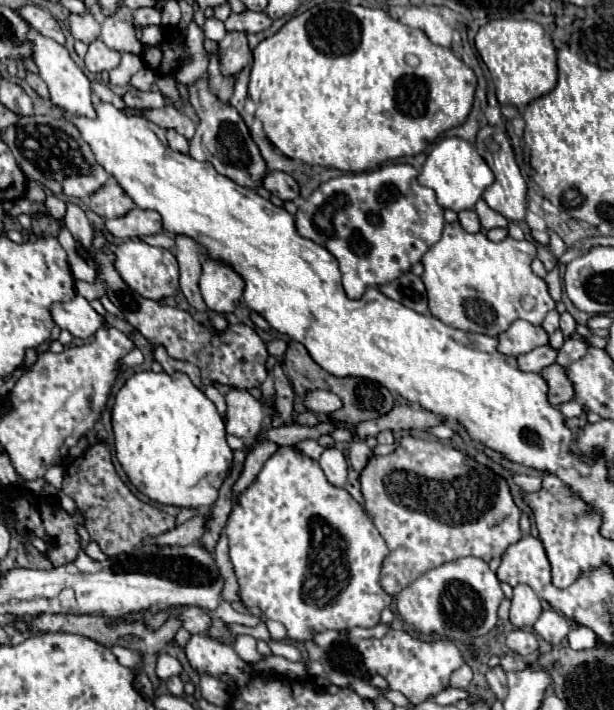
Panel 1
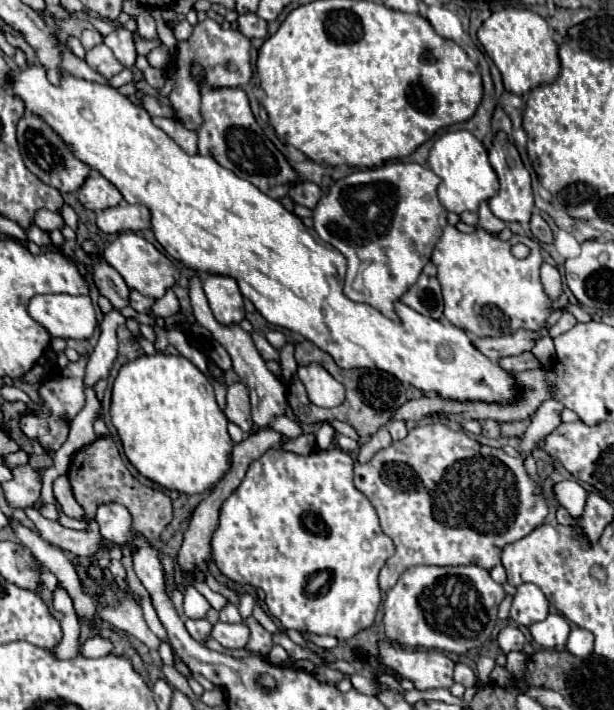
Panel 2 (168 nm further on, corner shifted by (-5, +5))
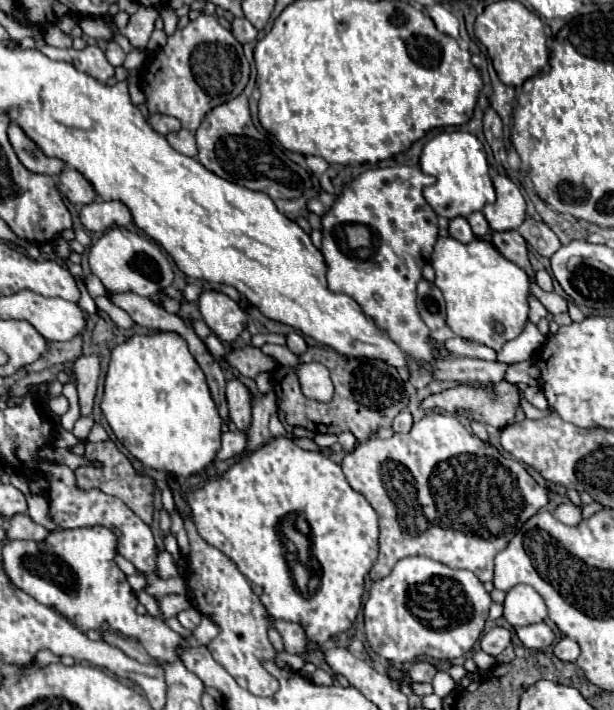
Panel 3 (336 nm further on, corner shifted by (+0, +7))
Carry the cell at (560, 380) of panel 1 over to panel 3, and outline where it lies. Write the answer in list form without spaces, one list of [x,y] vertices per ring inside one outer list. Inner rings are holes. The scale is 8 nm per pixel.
[[[506,379],[494,383],[492,387],[472,387],[472,385],[458,385],[452,389],[446,389],[442,393],[430,395],[420,403],[422,409],[442,409],[448,411],[452,415],[456,413],[468,413],[470,411],[470,419],[472,421],[480,421],[480,423],[488,423],[496,429],[506,427],[508,423],[514,421],[516,409],[520,407],[520,389],[514,383],[508,383]]]

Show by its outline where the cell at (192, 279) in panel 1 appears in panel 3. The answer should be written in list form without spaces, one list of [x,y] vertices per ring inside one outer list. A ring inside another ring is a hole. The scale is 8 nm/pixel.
[[[228,431],[222,435],[222,447],[218,451],[218,459],[230,459],[234,455],[240,455],[246,449],[248,443],[248,431]]]

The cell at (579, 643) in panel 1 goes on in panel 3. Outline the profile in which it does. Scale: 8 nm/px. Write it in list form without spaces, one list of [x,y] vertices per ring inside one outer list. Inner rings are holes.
[[[562,637],[562,639],[556,643],[556,647],[554,647],[554,655],[556,655],[558,659],[562,659],[562,661],[574,663],[574,661],[578,659],[578,655],[580,655],[580,647],[578,647],[578,643],[574,643],[574,639]]]

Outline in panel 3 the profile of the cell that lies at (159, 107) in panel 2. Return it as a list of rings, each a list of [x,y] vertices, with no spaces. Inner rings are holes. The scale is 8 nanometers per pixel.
[[[154,113],[148,117],[148,123],[152,125],[152,129],[160,135],[168,135],[172,131],[180,131],[180,121],[170,117],[170,115],[162,115],[162,113]]]

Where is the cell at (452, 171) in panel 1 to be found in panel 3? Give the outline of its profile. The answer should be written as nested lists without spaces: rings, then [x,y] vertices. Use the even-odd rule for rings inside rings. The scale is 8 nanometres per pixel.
[[[442,131],[432,137],[420,155],[420,169],[436,177],[436,183],[424,189],[426,201],[436,215],[454,219],[458,215],[468,217],[472,211],[480,211],[486,203],[494,203],[496,193],[488,175],[488,161],[484,145],[466,131]]]

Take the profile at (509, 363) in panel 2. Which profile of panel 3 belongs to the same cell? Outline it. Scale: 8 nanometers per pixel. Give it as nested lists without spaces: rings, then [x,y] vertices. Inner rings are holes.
[[[446,357],[438,361],[432,375],[442,381],[478,381],[478,383],[496,383],[506,375],[508,363],[500,361],[484,361],[484,359],[468,359],[468,357]]]

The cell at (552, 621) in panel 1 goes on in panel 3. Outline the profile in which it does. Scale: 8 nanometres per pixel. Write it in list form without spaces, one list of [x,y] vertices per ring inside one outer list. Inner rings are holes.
[[[544,621],[520,627],[516,629],[516,635],[528,649],[544,649],[554,643],[554,631]]]

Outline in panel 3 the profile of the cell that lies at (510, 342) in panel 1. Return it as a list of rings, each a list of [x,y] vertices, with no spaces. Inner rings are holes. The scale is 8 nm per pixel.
[[[452,337],[448,341],[444,341],[446,351],[450,355],[460,355],[460,357],[478,357],[478,359],[486,359],[486,361],[494,361],[496,359],[496,351],[482,345],[482,343],[474,343],[462,337]]]

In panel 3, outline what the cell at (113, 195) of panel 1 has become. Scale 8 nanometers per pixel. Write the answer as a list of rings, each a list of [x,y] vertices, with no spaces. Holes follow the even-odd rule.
[[[66,167],[60,173],[60,189],[68,197],[68,201],[74,205],[88,205],[96,201],[96,191],[92,183],[74,167]]]

